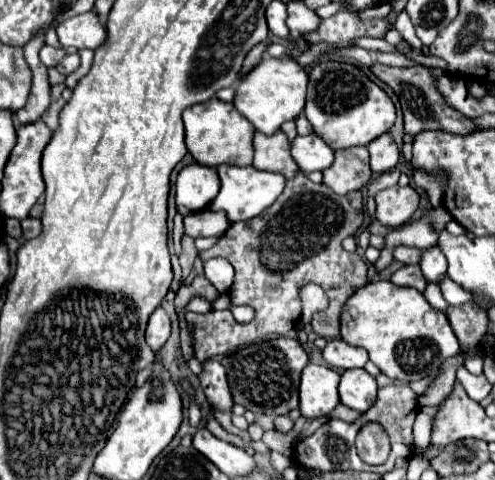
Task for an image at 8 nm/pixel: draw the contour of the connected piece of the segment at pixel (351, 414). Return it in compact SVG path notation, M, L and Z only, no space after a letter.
M339 403L339 405L333 409L333 413L329 413L327 417L329 419L339 417L339 419L343 419L343 421L355 421L359 415L361 415L359 411L353 411L353 409L349 409L349 407L345 407L345 405L341 405L341 403Z

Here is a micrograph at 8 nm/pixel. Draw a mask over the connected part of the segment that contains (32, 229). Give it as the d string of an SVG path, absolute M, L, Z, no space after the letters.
M27 217L27 219L21 221L21 227L23 227L23 237L25 239L33 239L33 237L41 235L41 221L39 219Z

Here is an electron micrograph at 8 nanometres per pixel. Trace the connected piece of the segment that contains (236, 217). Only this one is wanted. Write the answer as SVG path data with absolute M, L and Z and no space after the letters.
M219 165L219 179L221 179L221 191L219 195L211 201L209 209L211 211L225 211L229 215L229 221L249 221L257 217L261 211L271 207L277 197L281 195L285 187L285 177L279 173L271 171L259 171L253 165L249 167L235 167L235 165Z

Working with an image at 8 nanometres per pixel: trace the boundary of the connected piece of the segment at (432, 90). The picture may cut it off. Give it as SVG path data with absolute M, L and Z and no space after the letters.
M373 65L371 71L397 93L403 119L405 119L405 133L417 135L425 129L441 129L453 135L471 135L473 131L477 131L477 125L473 123L473 119L461 115L459 111L453 111L453 107L449 107L449 103L441 99L441 93L437 91L437 87L433 87L433 71L429 67L415 65L415 67L399 69L399 67L387 67L387 65Z

